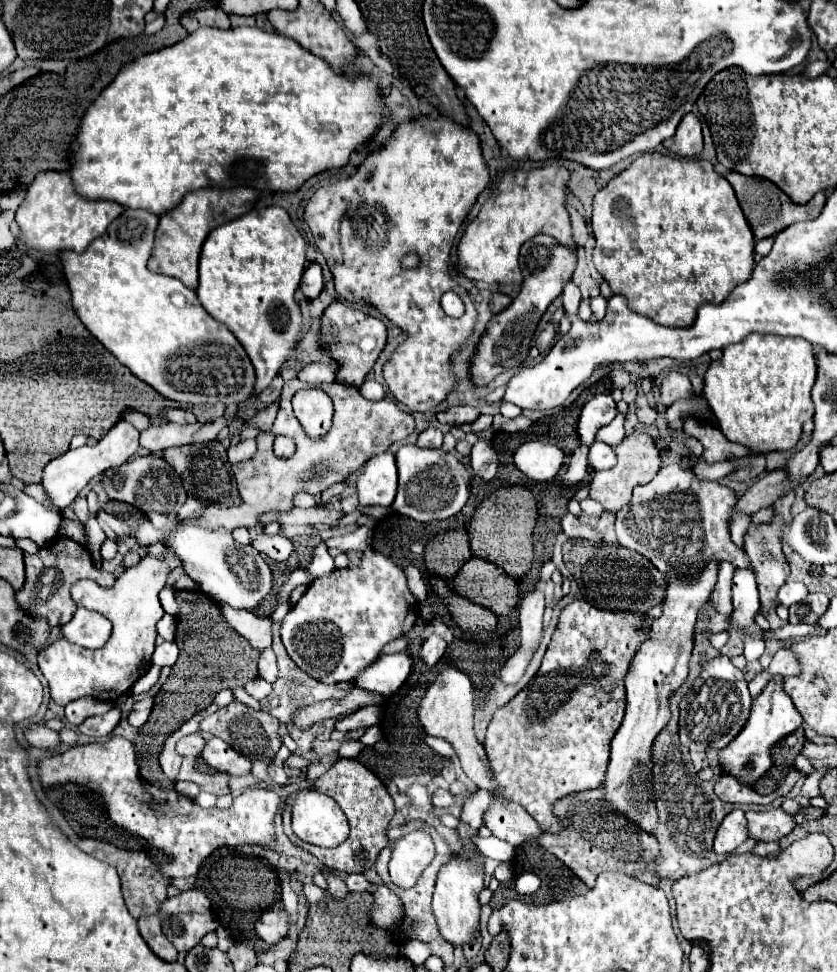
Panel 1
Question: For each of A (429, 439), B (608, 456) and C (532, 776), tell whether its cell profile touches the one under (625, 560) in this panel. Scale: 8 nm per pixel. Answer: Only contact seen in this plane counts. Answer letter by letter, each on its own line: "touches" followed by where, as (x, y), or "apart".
A: apart
B: apart
C: touches (610, 610)

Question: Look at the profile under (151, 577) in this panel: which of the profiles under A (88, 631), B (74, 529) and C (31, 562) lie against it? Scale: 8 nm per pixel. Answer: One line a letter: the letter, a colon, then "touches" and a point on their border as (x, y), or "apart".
A: touches (107, 639)
B: apart
C: touches (91, 580)

